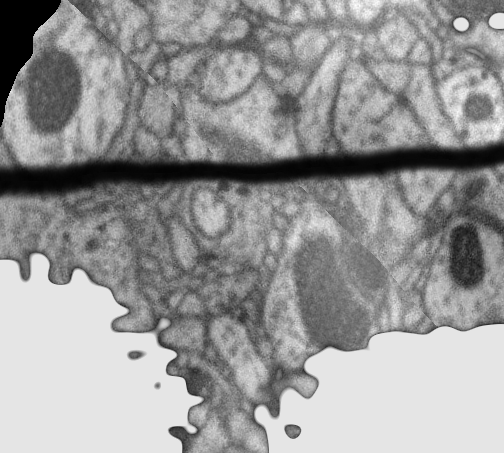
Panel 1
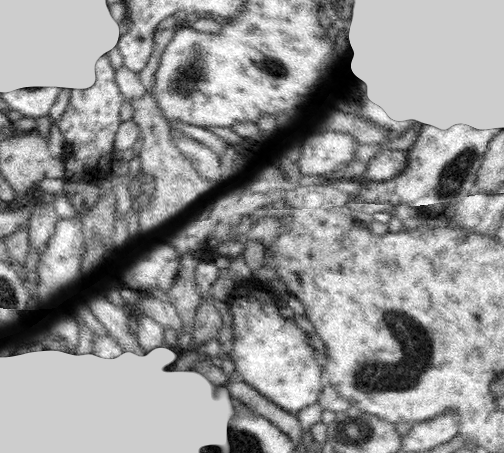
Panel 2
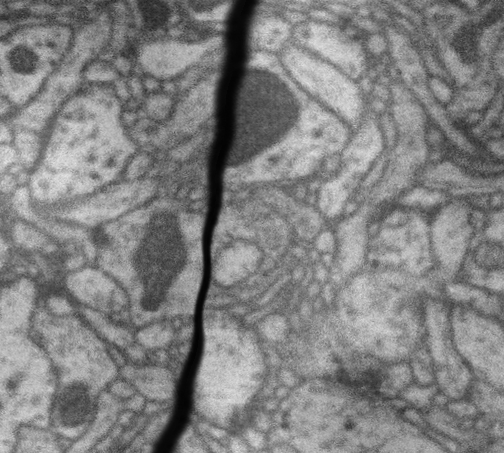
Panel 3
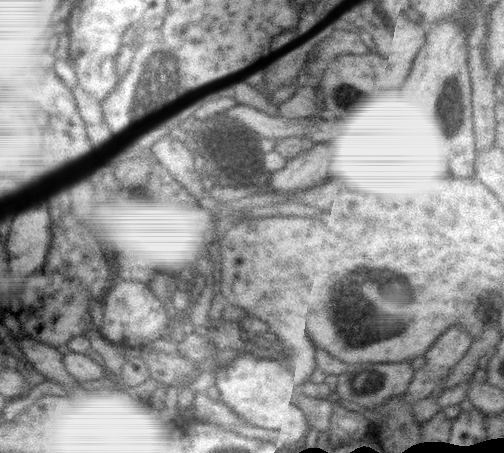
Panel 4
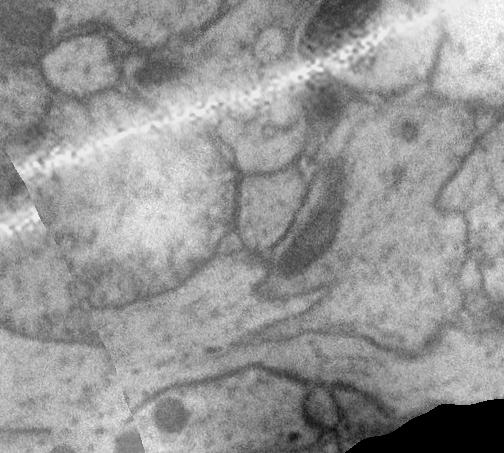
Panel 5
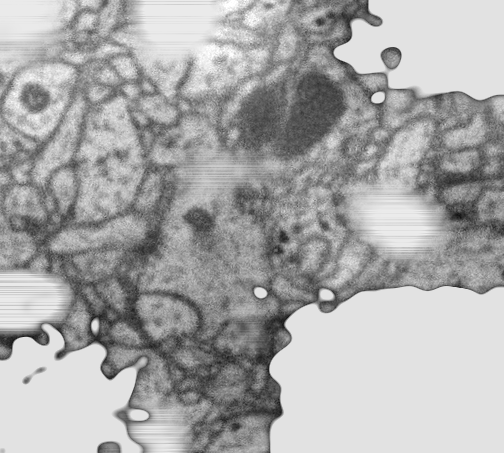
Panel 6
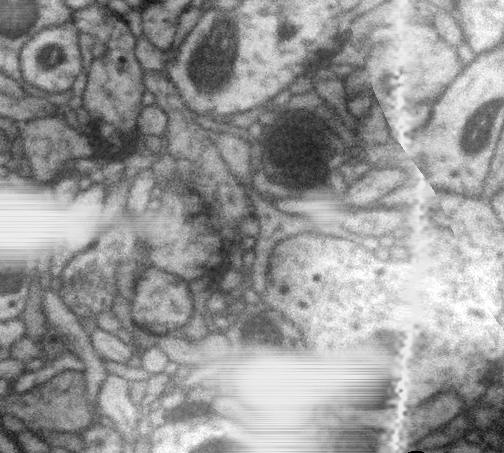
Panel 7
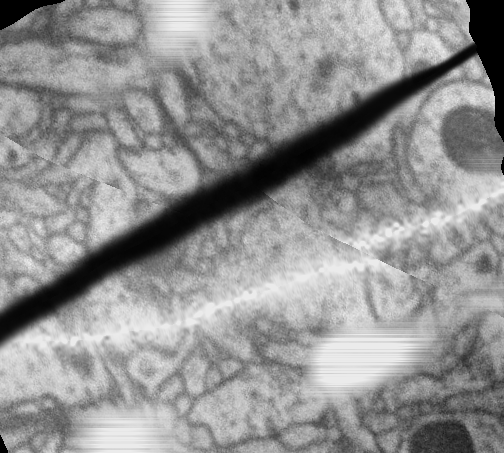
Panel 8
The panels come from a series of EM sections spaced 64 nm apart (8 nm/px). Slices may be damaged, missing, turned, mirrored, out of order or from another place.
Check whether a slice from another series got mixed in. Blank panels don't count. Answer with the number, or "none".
5

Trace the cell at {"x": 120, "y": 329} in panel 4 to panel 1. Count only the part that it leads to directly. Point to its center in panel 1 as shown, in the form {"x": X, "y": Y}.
{"x": 230, "y": 70}

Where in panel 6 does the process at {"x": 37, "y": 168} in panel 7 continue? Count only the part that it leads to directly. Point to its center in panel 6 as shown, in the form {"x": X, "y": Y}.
{"x": 59, "y": 152}

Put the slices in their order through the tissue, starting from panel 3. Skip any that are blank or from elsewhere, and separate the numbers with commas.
3, 1, 6, 8, 2, 7, 4

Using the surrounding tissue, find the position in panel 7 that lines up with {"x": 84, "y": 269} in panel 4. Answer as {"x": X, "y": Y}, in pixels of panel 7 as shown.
{"x": 129, "y": 254}

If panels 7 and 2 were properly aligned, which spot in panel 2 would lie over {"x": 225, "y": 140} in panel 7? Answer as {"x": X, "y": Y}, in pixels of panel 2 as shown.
{"x": 198, "y": 155}

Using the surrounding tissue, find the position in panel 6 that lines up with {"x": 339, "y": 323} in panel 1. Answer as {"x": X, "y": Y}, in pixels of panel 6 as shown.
{"x": 319, "y": 95}

